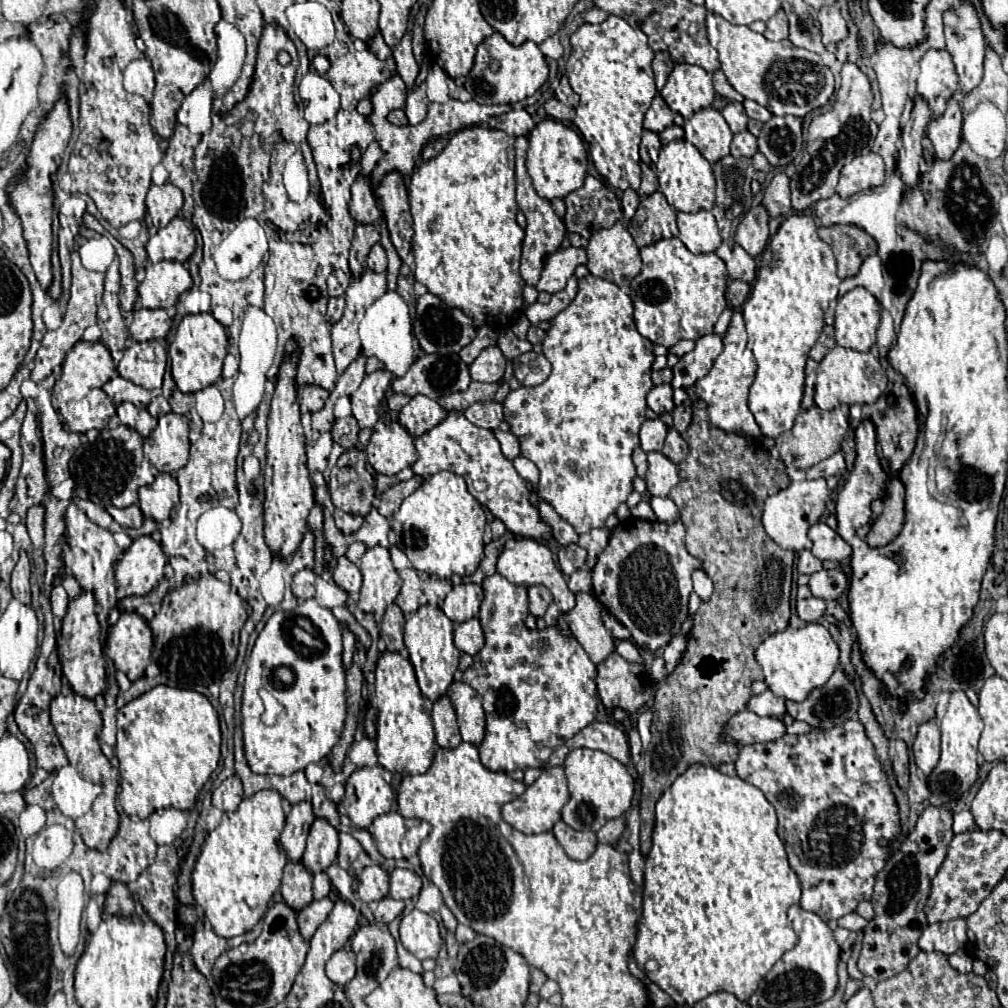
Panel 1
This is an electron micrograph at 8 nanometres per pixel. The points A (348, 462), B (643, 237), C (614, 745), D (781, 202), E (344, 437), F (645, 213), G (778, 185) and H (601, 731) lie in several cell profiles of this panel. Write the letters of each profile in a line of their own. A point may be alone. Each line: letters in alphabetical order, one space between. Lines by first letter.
A
B F
C H
D G
E

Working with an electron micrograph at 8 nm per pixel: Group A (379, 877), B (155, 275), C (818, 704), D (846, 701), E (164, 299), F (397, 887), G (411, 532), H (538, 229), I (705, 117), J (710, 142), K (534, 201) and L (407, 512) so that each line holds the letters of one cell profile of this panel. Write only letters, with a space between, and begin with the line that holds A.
A
B E
C D
F
G L
H K
I J

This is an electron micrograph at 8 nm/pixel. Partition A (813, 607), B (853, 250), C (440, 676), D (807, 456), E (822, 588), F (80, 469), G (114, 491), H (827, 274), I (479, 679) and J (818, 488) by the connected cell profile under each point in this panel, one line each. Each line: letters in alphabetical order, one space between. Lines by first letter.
A
B
C
D
E
F G
H
I
J

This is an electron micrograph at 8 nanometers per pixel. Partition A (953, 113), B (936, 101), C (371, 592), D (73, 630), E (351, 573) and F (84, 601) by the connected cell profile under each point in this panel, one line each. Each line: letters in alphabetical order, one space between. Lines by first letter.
A
B
C
D F
E

